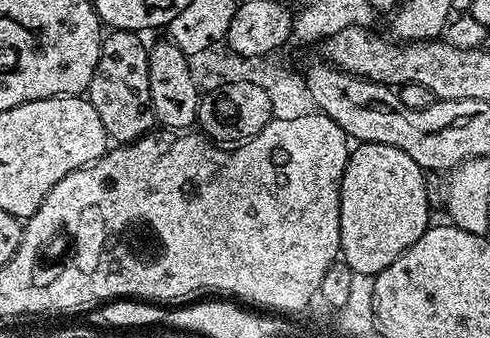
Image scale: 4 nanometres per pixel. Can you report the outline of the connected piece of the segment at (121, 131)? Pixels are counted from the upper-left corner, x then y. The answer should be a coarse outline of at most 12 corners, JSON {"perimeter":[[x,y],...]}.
{"perimeter":[[110,30],[86,96],[107,137],[153,129],[147,45]]}

